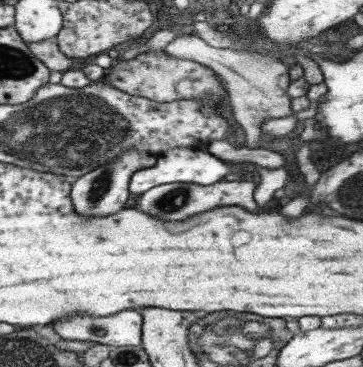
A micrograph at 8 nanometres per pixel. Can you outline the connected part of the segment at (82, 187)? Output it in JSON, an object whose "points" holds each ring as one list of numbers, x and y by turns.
{"points":[[128,148,122,151,115,160,108,161,106,165,96,167,94,171,86,172,82,176,71,181,69,197,72,202,74,212,80,216,108,216,124,208,128,196,127,189,129,178,136,170,154,167,156,157,147,153,138,153,136,148]]}

